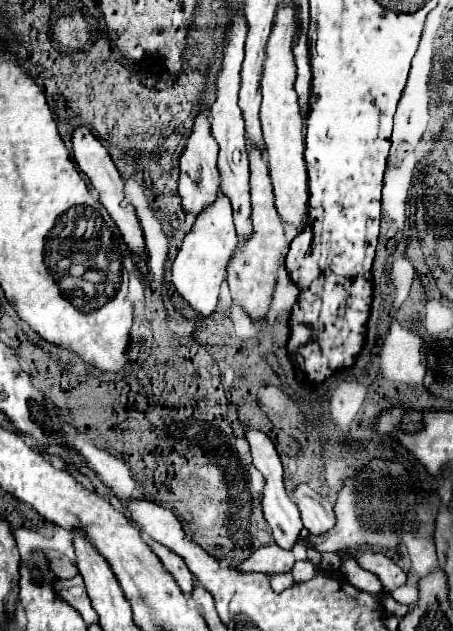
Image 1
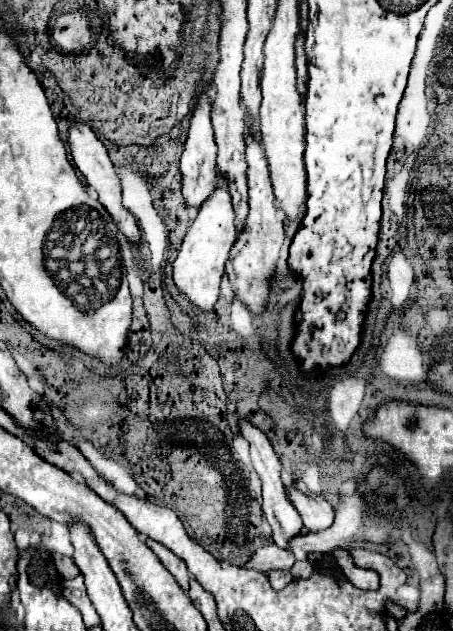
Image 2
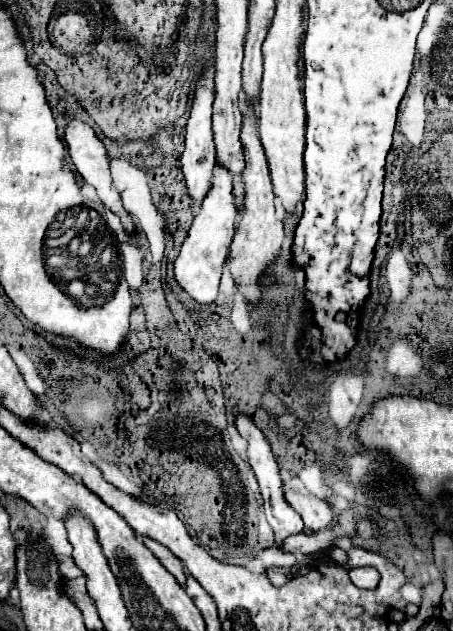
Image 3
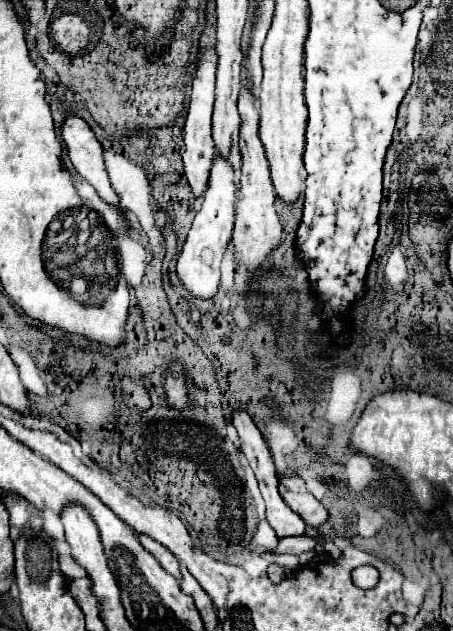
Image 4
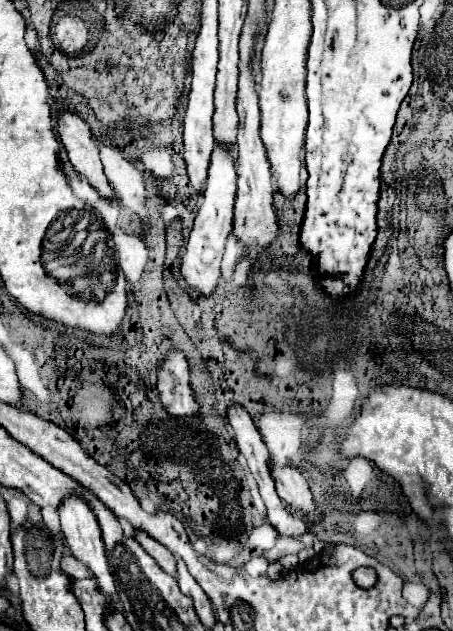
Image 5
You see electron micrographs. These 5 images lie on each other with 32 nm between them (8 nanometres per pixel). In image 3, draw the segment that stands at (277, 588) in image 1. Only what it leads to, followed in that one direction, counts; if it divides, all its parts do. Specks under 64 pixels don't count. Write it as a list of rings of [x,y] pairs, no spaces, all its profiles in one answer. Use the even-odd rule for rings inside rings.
[[[270,568],[266,574],[268,574],[272,586],[276,586],[276,588],[278,586],[284,586],[290,580],[290,572],[284,570],[284,568]]]

